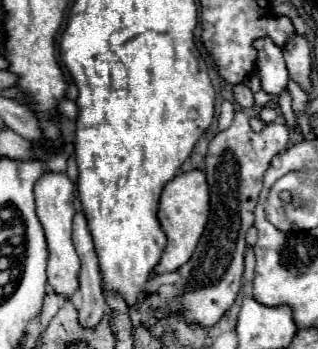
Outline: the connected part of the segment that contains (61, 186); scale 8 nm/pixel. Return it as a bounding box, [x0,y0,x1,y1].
[36,173,80,297]

